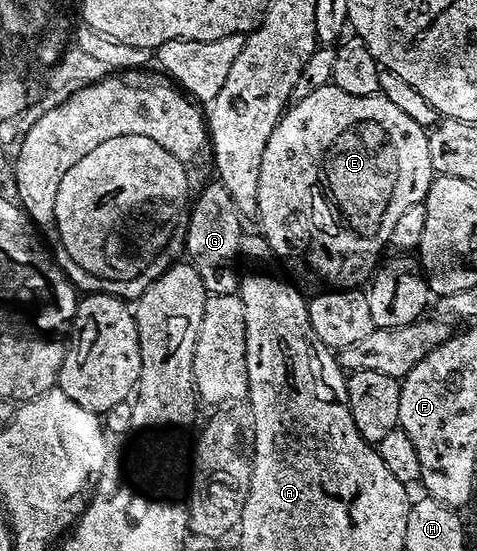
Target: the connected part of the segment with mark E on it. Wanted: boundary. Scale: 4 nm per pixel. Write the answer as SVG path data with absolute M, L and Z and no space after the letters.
M332 83L319 87L311 91L311 95L296 98L281 114L275 131L271 131L271 139L267 139L267 147L263 151L263 163L259 167L257 188L257 217L259 222L261 221L259 232L268 243L272 256L282 257L297 273L310 273L321 281L345 281L348 277L363 272L364 269L372 270L378 264L377 252L389 245L391 231L395 231L395 223L403 216L403 211L407 211L407 207L424 202L435 176L435 170L431 167L432 154L427 129L411 119L407 112L401 111L387 97L347 95L347 91Z

